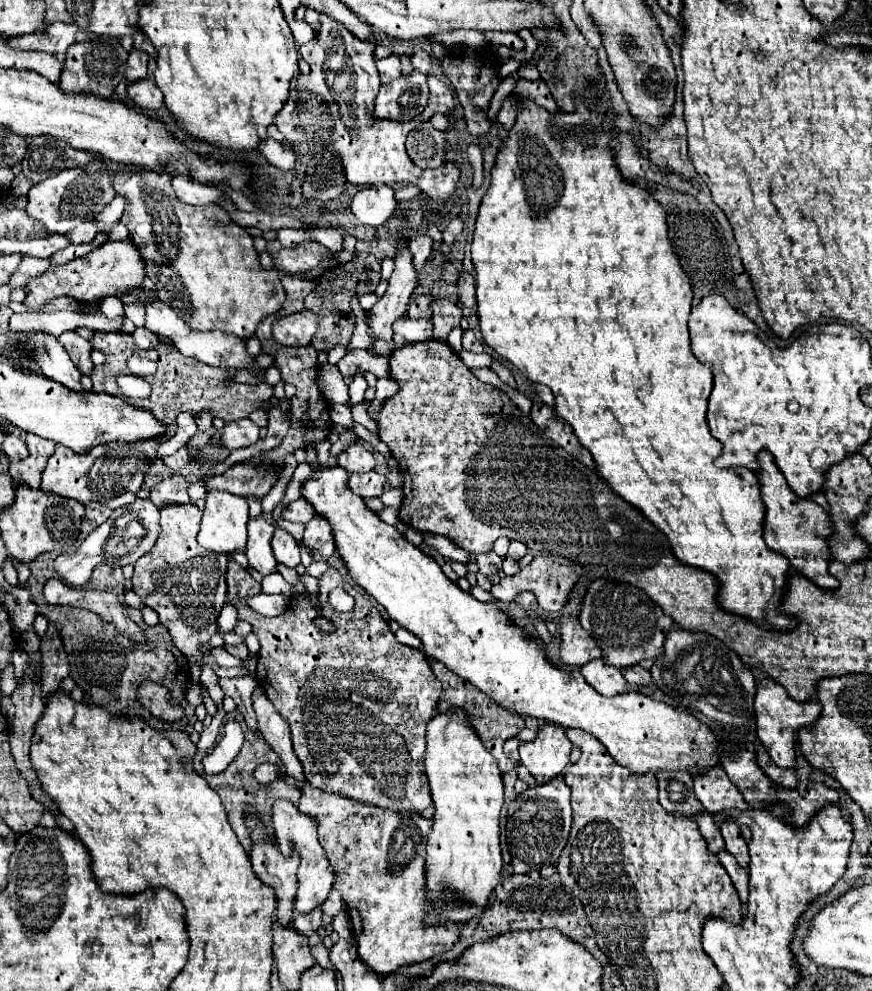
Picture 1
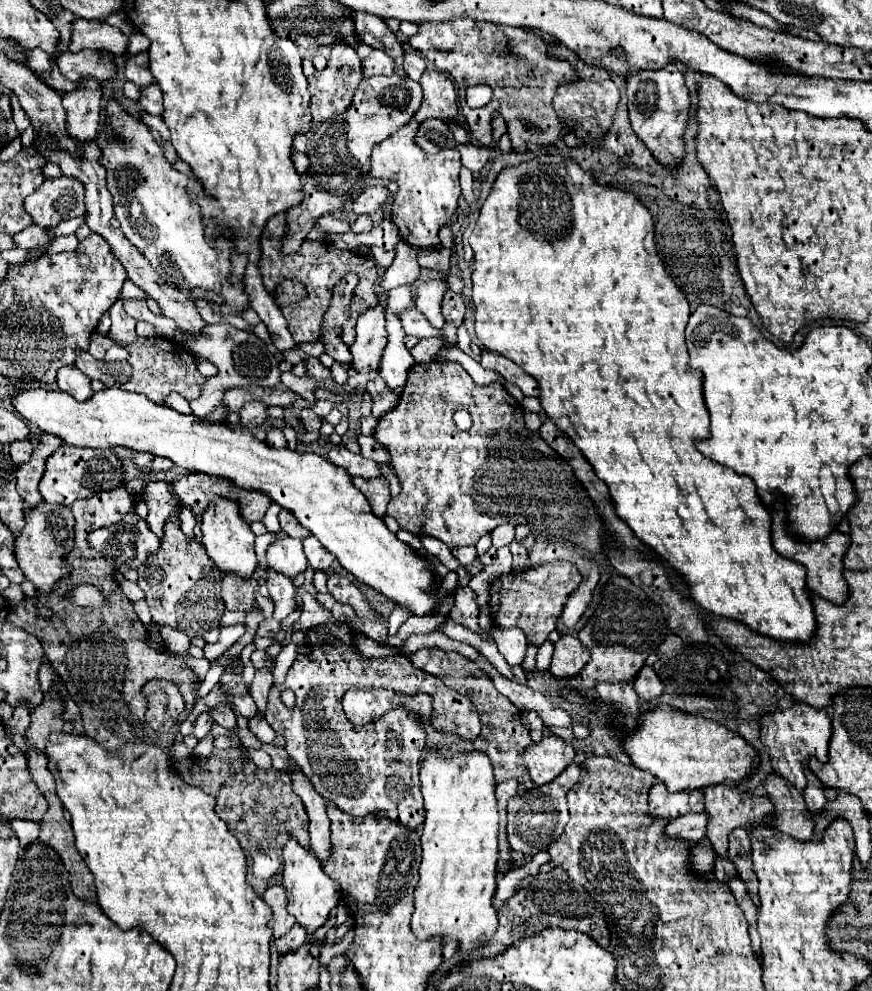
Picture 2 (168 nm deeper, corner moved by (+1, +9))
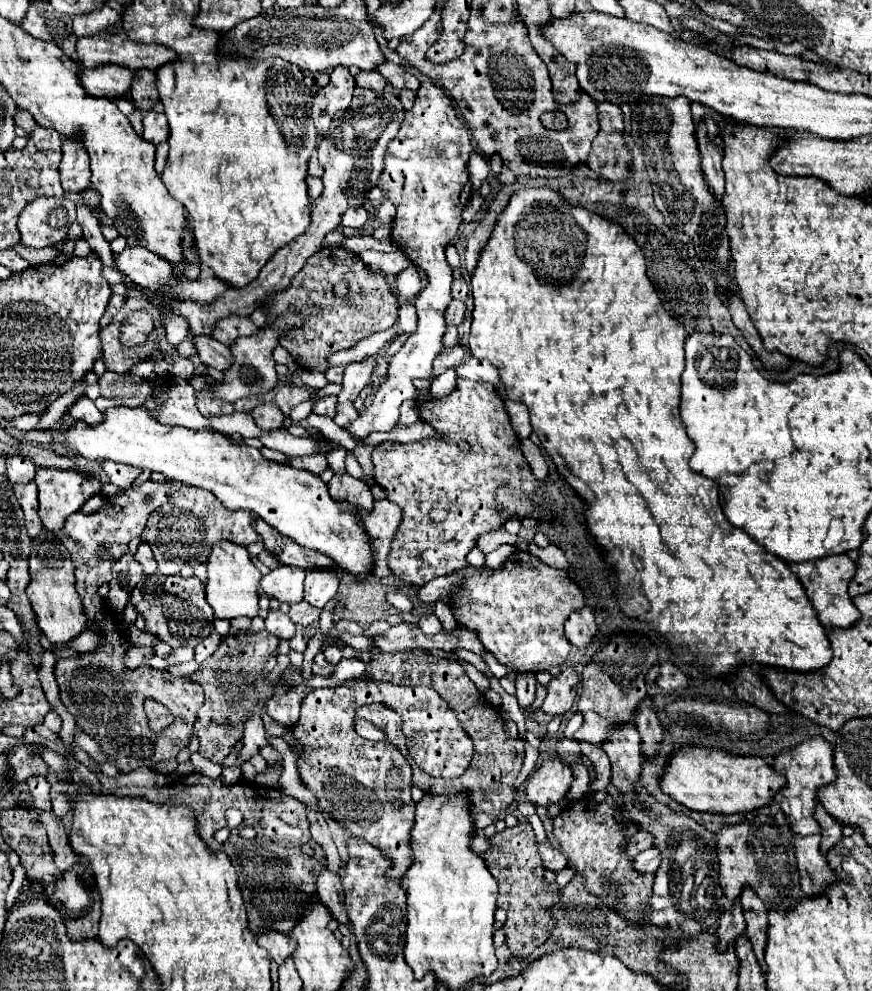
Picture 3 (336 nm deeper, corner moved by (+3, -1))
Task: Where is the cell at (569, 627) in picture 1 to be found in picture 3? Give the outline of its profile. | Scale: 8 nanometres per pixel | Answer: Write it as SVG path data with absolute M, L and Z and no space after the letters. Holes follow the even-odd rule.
M564 666L562 672L554 676L546 688L548 688L548 696L542 704L542 710L550 714L562 714L570 710L578 698L580 676L574 666Z

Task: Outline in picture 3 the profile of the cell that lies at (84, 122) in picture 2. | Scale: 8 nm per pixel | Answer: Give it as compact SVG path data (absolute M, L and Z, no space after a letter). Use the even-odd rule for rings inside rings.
M76 138L62 140L62 162L60 162L60 178L64 190L84 190L90 186L88 174L88 154L84 154L84 146L76 142Z

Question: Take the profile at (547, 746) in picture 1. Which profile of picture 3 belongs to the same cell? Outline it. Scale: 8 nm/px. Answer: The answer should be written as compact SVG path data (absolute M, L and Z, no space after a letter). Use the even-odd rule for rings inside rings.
M546 758L526 780L526 798L536 806L560 802L572 784L572 768L560 758Z

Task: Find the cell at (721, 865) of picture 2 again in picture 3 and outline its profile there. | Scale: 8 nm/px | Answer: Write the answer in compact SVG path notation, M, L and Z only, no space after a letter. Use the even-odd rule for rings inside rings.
M738 898L734 902L734 906L722 914L716 932L718 932L720 942L724 942L724 946L728 942L734 942L738 934L744 934L744 912L742 912L742 904Z

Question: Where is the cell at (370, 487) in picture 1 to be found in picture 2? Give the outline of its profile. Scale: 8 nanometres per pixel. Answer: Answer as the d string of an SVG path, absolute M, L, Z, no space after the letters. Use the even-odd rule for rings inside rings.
M382 476L378 480L358 480L358 478L354 478L352 482L366 496L374 516L384 518L386 506L390 502L390 486L388 486L388 482Z

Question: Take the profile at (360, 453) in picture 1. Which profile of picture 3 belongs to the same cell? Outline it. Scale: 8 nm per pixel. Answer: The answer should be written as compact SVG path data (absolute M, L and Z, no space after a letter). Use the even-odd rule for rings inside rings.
M346 472L334 474L328 482L328 488L330 488L330 496L336 500L348 500L350 504L366 508L366 510L372 508L372 502L374 502L372 486L360 478L354 478Z

